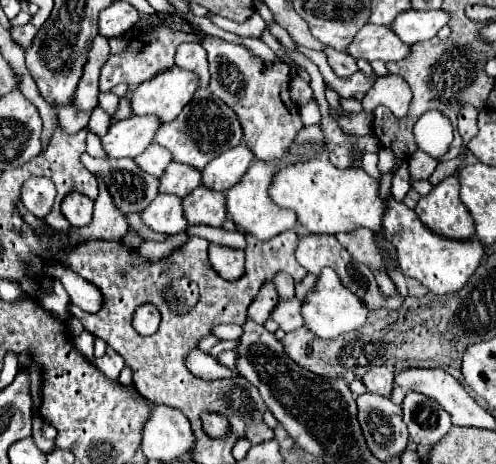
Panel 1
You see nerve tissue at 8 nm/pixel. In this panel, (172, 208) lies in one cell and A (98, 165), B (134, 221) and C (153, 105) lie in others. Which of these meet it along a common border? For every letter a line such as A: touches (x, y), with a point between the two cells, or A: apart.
A: touches (149, 203)
B: touches (142, 221)
C: apart

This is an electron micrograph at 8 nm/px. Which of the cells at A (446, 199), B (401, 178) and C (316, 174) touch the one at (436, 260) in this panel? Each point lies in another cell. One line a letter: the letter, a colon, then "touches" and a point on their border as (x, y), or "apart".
A: touches (435, 233)
B: touches (396, 199)
C: touches (383, 215)

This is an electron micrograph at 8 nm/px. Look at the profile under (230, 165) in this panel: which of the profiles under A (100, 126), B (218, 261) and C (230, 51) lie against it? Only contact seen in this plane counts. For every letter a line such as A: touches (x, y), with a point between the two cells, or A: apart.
A: apart
B: apart
C: touches (248, 149)

